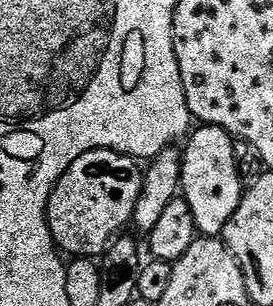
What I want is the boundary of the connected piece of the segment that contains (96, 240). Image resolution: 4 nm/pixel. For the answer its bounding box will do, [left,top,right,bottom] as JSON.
[48,149,143,257]

